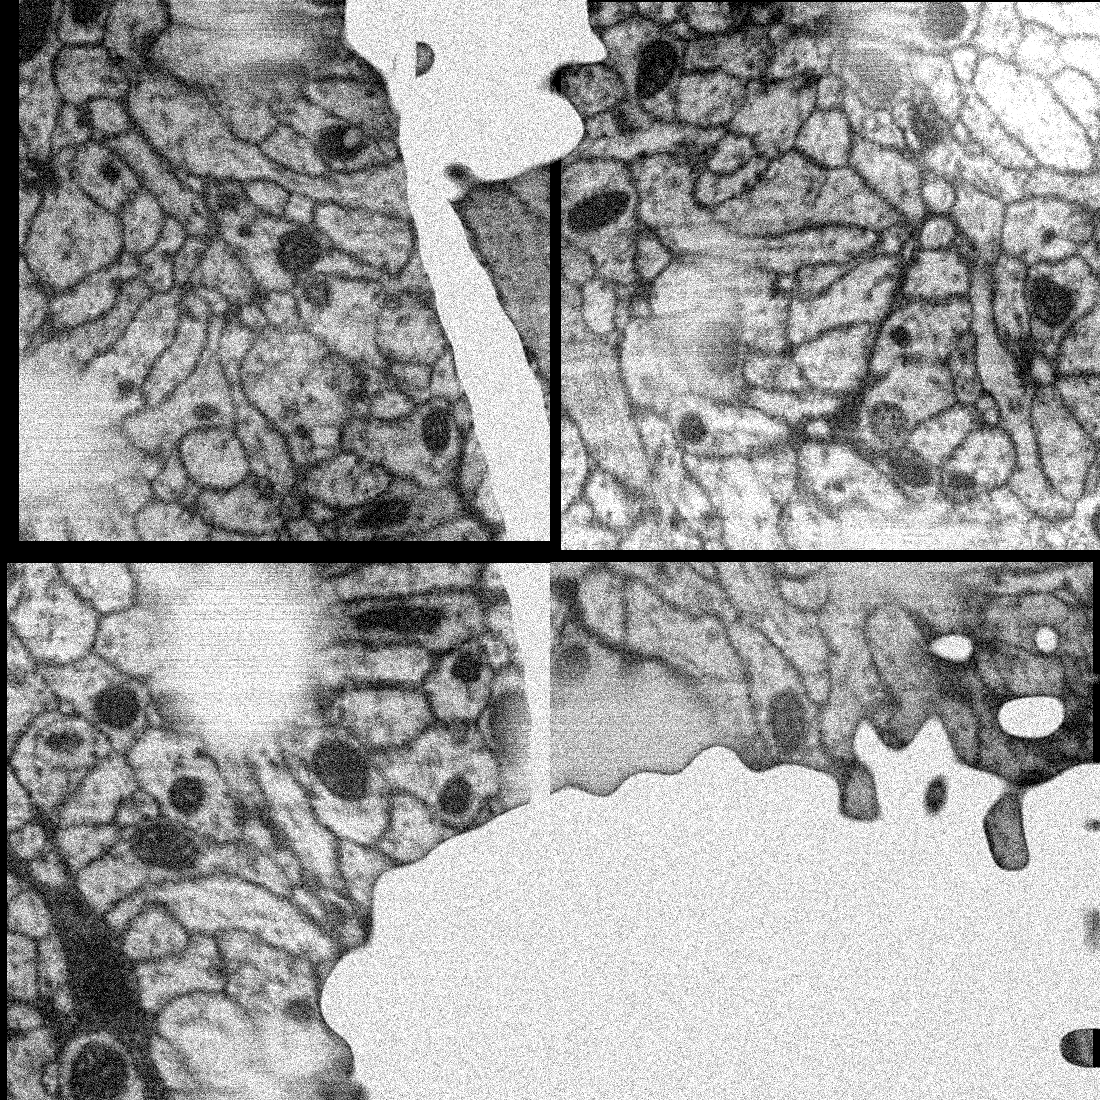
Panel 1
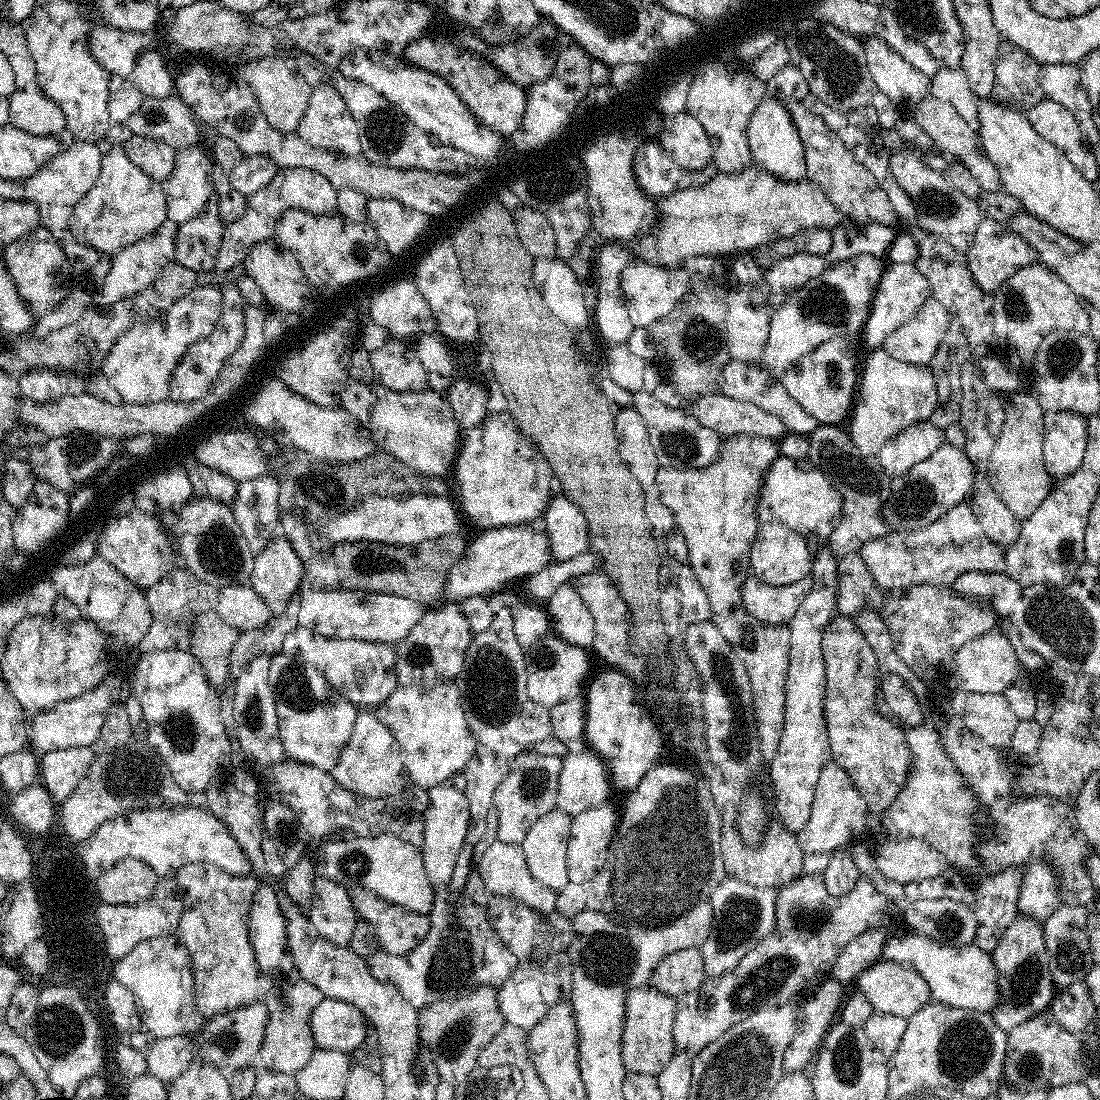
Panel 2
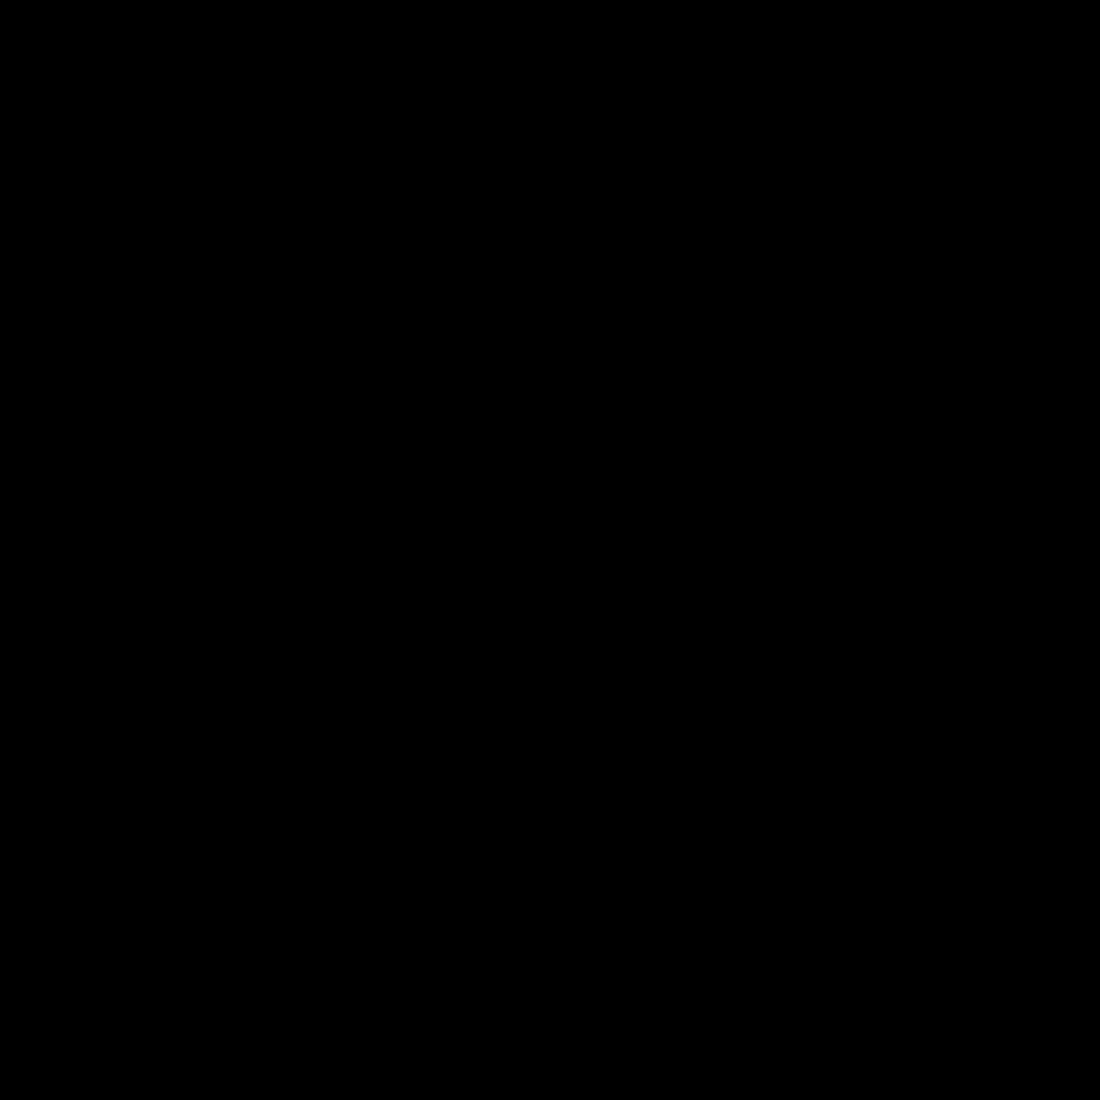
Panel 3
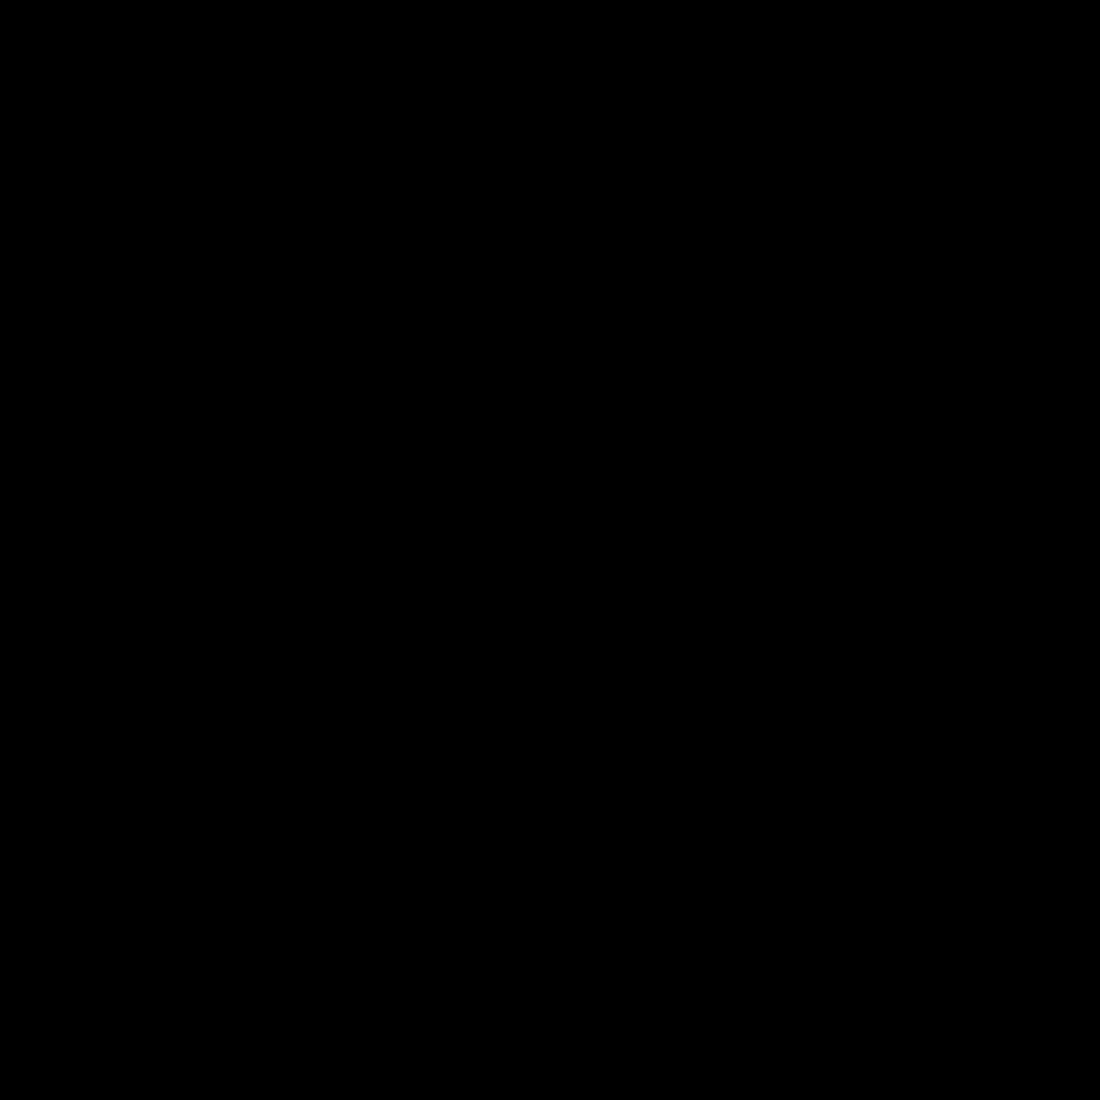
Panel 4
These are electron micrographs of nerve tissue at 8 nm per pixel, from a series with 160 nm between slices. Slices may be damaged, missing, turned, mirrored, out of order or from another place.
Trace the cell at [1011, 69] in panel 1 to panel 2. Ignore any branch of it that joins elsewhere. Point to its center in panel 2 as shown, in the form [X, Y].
[1054, 189]

